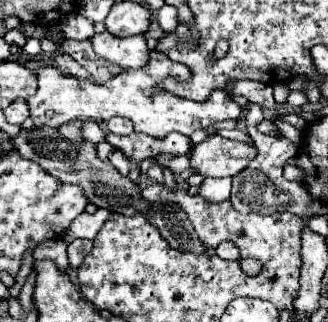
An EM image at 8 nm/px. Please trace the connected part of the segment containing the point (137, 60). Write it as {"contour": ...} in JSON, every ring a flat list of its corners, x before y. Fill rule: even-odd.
{"contour":[[104,31,104,33,96,33,90,41,94,47,94,53,100,59,120,65,122,69,142,67,148,61,148,45,144,41,144,35,132,35,132,37,120,39]]}

